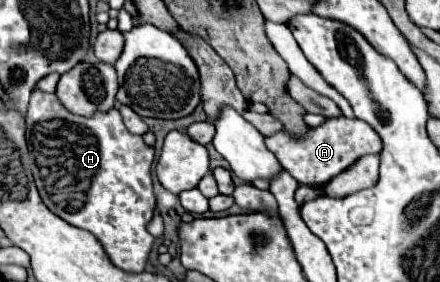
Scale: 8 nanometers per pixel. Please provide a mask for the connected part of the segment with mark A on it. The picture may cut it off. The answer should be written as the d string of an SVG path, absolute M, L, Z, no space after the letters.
M327 118L321 126L309 128L301 138L295 138L287 130L279 130L277 134L267 136L265 144L273 154L277 154L277 160L281 160L281 166L299 182L305 186L321 188L327 184L333 176L347 170L353 162L357 162L365 154L377 154L381 150L381 138L379 134L363 120L357 118Z

